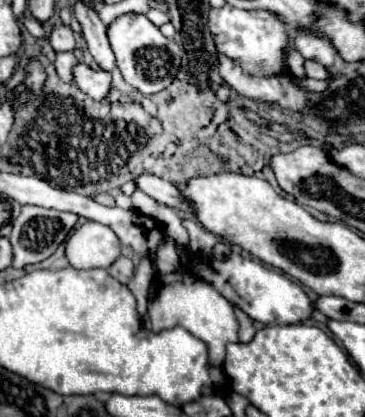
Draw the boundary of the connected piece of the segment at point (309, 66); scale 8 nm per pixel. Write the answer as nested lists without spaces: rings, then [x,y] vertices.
[[[305,61],[305,71],[313,79],[331,79],[333,77],[327,67],[323,67],[323,65],[315,63],[315,61]]]

